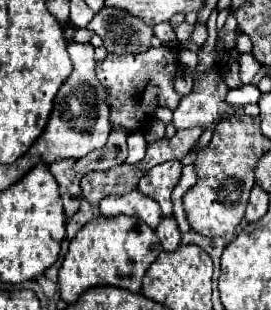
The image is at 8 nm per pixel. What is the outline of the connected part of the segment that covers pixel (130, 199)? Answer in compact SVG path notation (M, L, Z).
M133 190L125 196L109 196L99 202L99 210L103 216L137 216L147 222L153 230L157 228L161 218L161 208L157 206L157 202L153 202L153 198L141 194L139 190Z

